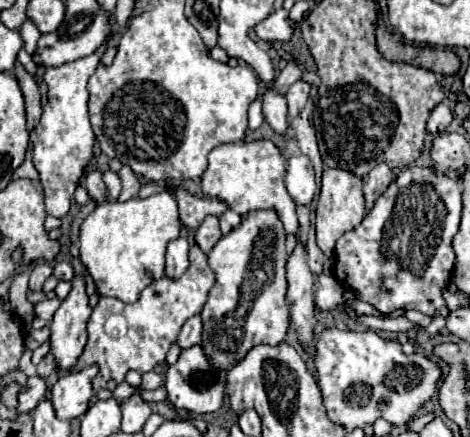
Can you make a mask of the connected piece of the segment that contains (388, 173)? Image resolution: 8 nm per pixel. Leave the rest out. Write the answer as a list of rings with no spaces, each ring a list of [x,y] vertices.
[[[386,164],[374,166],[368,176],[364,178],[364,200],[366,200],[366,210],[372,210],[376,198],[386,192],[386,188],[392,182],[392,170]]]

